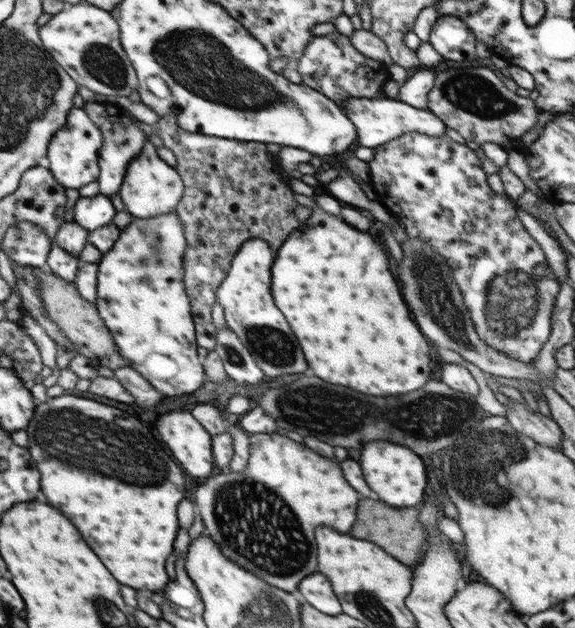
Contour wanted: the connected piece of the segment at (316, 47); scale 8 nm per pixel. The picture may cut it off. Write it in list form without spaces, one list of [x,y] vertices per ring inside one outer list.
[[[337,31],[314,36],[294,64],[302,76],[302,83],[342,106],[350,98],[377,98],[385,83],[391,79],[388,66],[359,53],[348,36]]]

